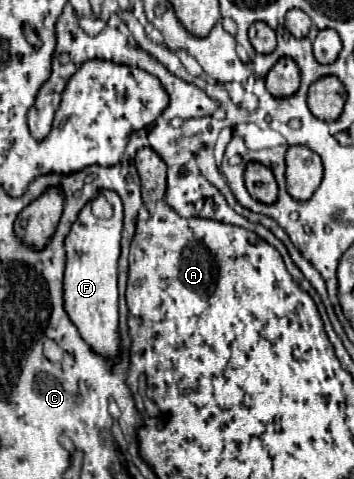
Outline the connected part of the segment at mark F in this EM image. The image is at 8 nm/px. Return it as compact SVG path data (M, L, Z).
M102 190L106 200L114 208L110 220L100 220L92 214L90 204L82 208L78 220L72 224L66 236L66 272L64 272L64 310L78 328L86 344L110 364L120 354L120 330L118 330L118 258L122 238L122 200L112 190Z

